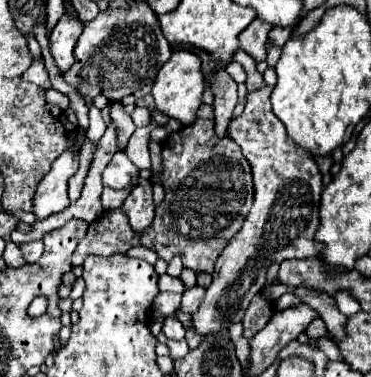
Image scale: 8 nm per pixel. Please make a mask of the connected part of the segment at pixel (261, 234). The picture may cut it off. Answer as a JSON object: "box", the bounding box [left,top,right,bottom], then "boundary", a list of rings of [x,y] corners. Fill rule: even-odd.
{"box":[193,85,323,337],"boundary":[[[271,85],[247,93],[243,115],[229,125],[229,135],[251,163],[255,201],[239,235],[235,235],[219,255],[213,283],[209,285],[201,307],[193,313],[193,327],[201,337],[211,331],[229,329],[243,319],[249,301],[263,289],[271,263],[317,257],[323,251],[323,243],[315,241],[315,231],[321,223],[321,171],[307,151],[299,151],[299,147],[287,139],[283,123],[271,111],[271,93]]]}

